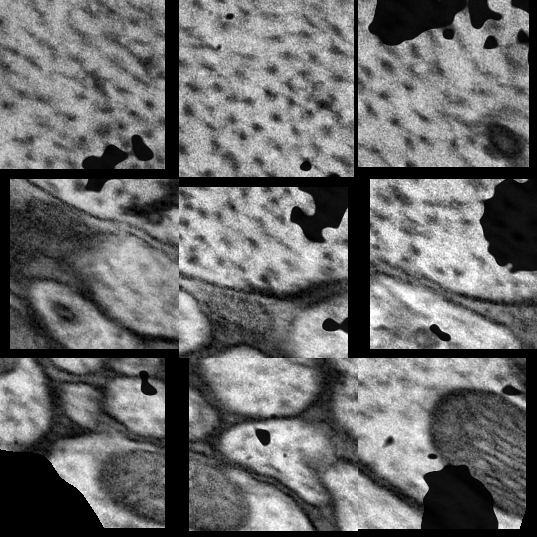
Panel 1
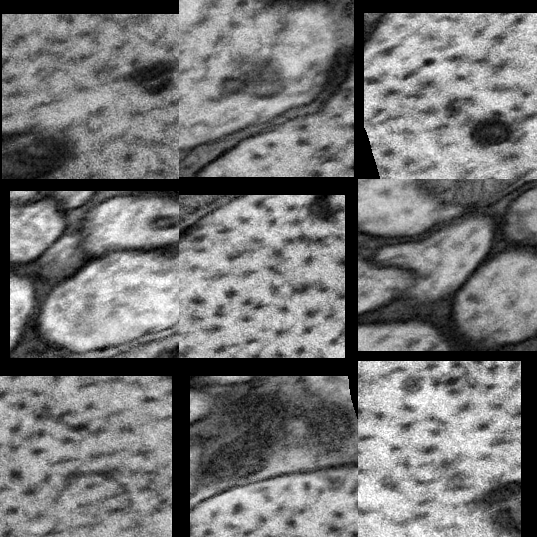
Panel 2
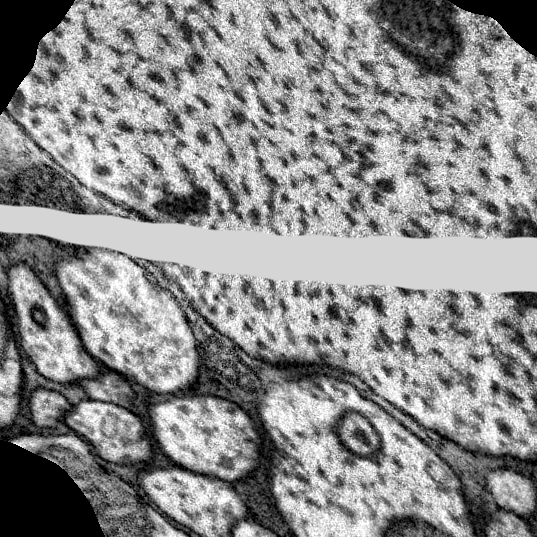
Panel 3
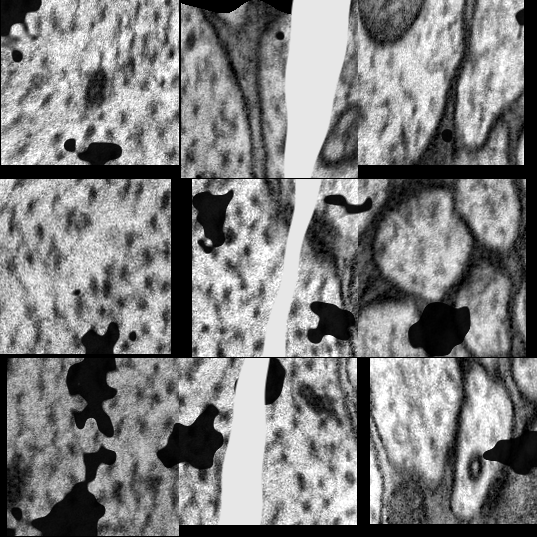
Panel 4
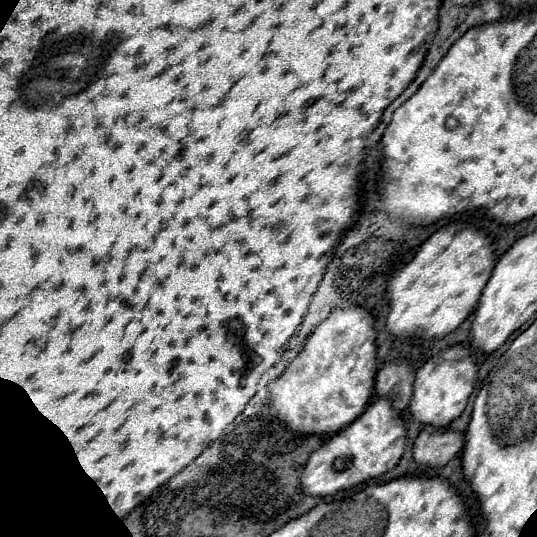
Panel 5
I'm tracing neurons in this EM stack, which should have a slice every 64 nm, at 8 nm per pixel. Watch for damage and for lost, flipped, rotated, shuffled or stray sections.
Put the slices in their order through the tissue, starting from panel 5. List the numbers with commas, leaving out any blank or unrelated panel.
5, 1, 2, 3, 4

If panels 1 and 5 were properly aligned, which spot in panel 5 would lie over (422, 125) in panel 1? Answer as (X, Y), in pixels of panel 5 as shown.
(249, 56)

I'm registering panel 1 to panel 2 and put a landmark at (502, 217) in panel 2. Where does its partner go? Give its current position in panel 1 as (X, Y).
(204, 438)

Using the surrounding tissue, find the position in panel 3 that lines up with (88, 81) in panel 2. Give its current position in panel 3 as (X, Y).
(324, 15)

